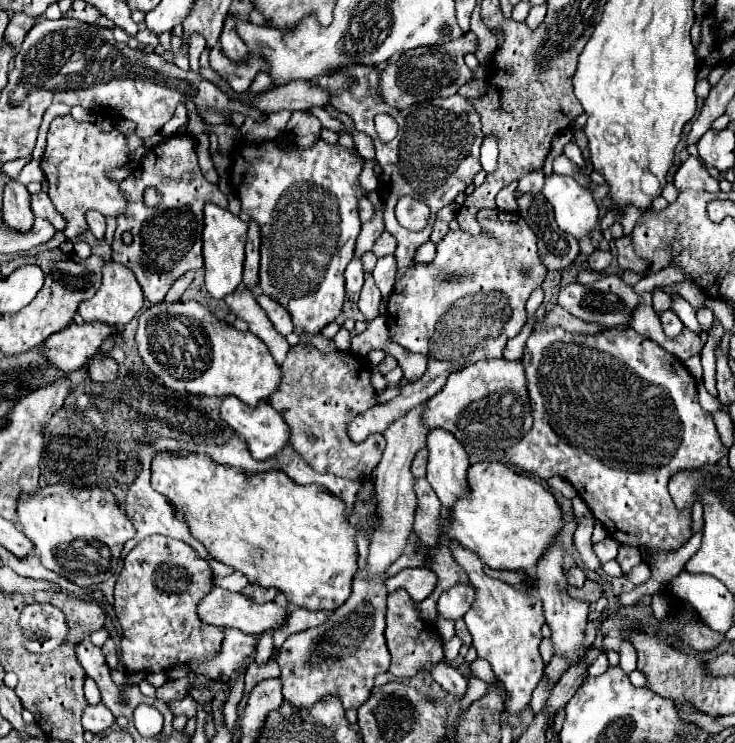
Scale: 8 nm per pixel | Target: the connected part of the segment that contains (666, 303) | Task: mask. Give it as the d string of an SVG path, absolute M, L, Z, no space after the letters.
M654 288L654 308L656 308L656 312L670 308L670 296L666 296L660 288Z

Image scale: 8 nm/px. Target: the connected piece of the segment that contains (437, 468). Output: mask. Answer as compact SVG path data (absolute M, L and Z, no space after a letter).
M434 428L428 434L428 452L426 478L438 494L442 508L450 510L454 500L466 494L468 454L454 434L444 428Z

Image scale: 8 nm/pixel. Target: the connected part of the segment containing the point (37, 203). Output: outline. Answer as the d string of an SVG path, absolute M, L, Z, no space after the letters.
M46 192L32 194L32 212L34 212L34 216L42 216L42 218L50 220L56 230L64 230L66 228L64 216L54 208L54 204L50 202L50 196Z

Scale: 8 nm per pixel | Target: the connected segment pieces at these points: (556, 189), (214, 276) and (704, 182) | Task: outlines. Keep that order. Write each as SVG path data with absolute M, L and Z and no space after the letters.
M552 174L550 178L546 178L542 194L552 204L556 224L564 232L572 234L576 240L590 238L594 228L598 226L600 212L588 188L580 186L572 176Z
M204 206L204 230L202 230L202 254L204 254L204 270L206 270L206 290L214 298L224 298L234 292L242 282L242 264L244 264L244 242L246 242L248 226L234 216L232 212L216 206Z
M690 156L674 174L674 186L678 190L708 190L708 192L718 192L718 180L708 174L708 170L698 162L698 158Z

